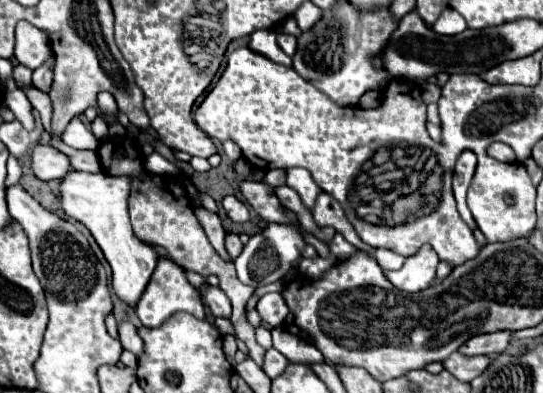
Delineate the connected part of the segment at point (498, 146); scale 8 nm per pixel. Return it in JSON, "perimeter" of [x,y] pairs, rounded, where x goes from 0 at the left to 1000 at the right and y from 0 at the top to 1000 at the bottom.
{"perimeter":[[[908,364],[901,374],[901,394],[912,399],[915,410],[934,410],[934,415],[945,415],[948,410],[948,389],[941,374],[934,374],[930,364]]]}

